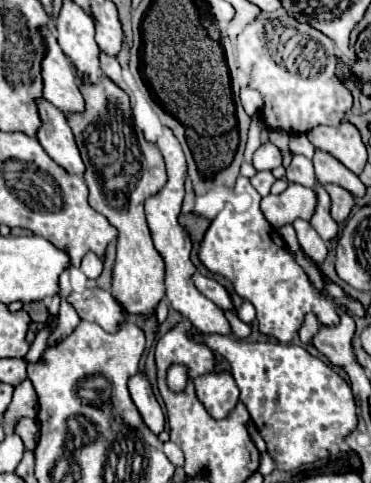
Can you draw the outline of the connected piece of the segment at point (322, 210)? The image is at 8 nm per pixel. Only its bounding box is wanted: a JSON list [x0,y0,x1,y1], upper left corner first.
[311,183,337,241]

